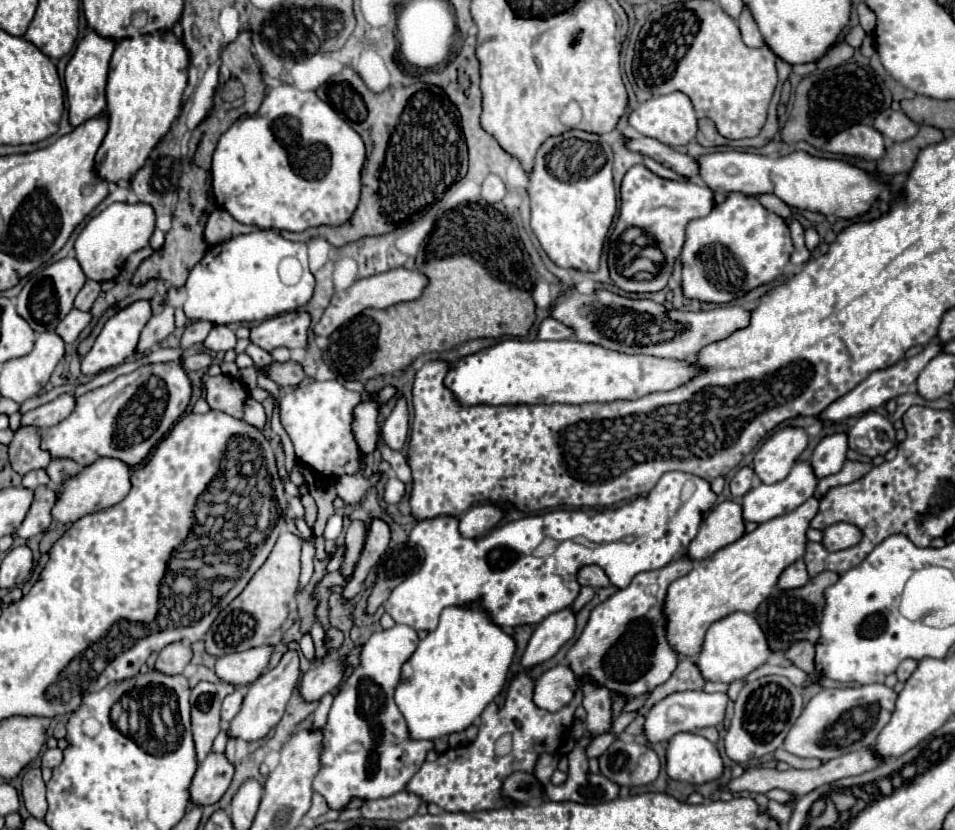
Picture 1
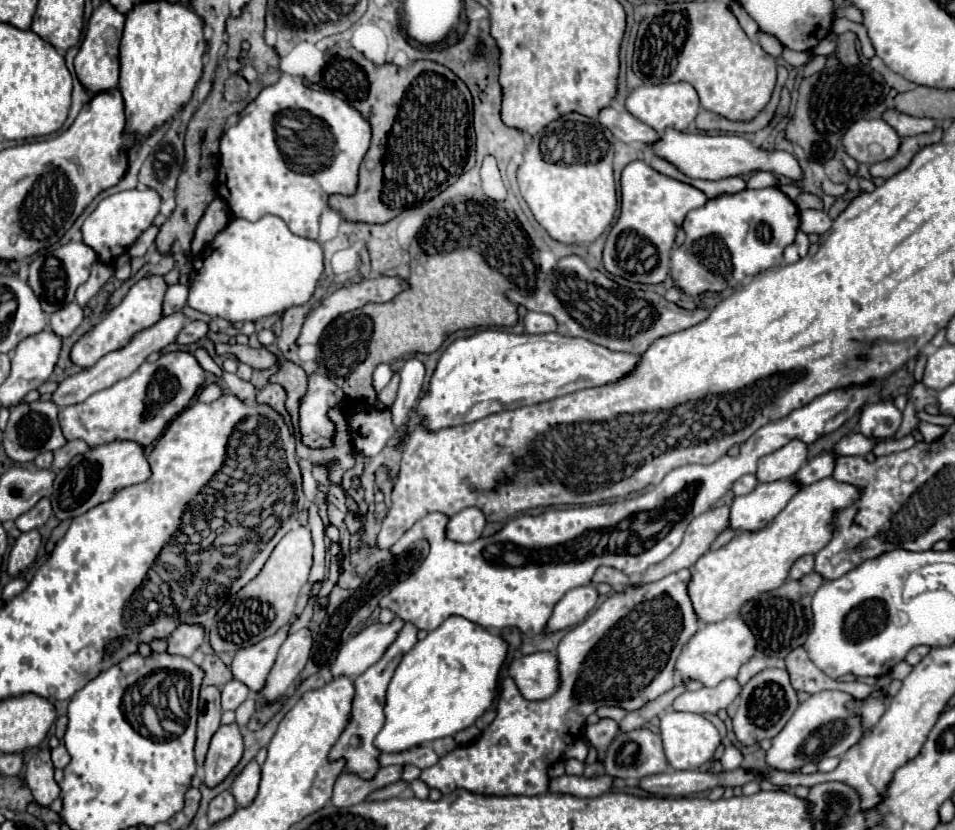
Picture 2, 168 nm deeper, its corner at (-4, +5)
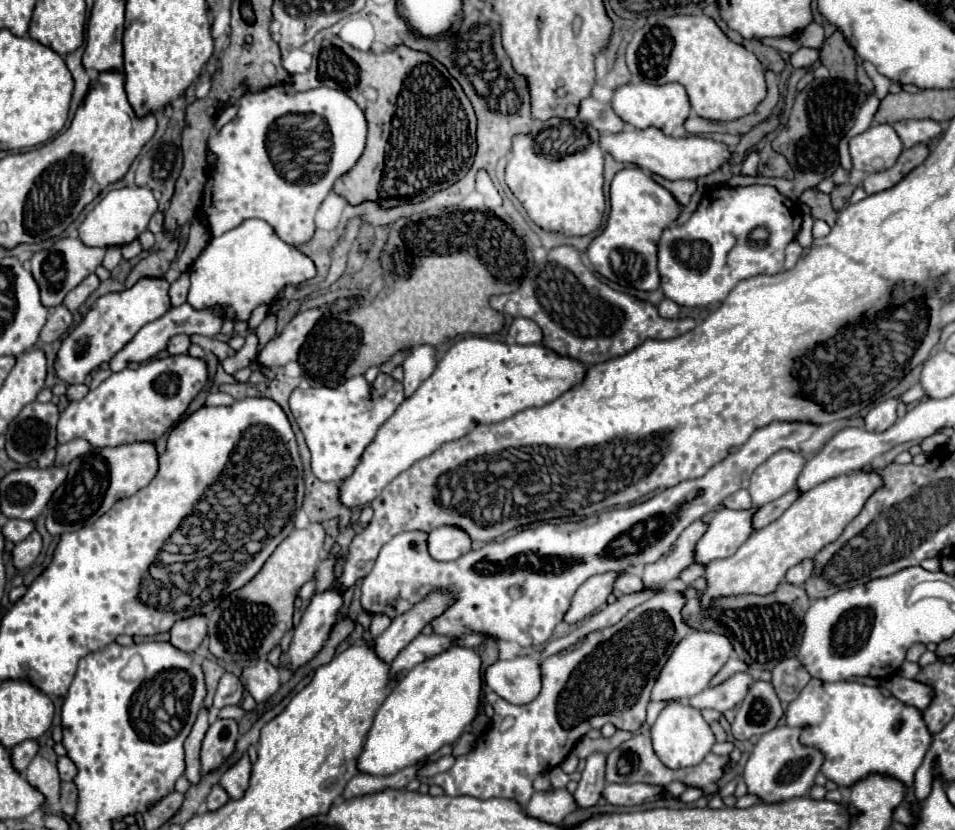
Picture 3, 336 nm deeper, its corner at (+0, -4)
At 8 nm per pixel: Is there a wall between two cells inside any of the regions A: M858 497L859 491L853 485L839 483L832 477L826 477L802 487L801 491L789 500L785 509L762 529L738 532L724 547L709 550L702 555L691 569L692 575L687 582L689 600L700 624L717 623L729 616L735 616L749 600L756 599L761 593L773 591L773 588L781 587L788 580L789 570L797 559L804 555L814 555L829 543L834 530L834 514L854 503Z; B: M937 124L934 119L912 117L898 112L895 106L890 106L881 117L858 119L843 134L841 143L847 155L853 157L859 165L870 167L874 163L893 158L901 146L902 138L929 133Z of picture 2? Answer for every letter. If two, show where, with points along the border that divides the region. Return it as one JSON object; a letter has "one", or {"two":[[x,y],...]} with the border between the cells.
{"A":"one","B":{"two":[[881,116],[891,127],[901,138]]}}

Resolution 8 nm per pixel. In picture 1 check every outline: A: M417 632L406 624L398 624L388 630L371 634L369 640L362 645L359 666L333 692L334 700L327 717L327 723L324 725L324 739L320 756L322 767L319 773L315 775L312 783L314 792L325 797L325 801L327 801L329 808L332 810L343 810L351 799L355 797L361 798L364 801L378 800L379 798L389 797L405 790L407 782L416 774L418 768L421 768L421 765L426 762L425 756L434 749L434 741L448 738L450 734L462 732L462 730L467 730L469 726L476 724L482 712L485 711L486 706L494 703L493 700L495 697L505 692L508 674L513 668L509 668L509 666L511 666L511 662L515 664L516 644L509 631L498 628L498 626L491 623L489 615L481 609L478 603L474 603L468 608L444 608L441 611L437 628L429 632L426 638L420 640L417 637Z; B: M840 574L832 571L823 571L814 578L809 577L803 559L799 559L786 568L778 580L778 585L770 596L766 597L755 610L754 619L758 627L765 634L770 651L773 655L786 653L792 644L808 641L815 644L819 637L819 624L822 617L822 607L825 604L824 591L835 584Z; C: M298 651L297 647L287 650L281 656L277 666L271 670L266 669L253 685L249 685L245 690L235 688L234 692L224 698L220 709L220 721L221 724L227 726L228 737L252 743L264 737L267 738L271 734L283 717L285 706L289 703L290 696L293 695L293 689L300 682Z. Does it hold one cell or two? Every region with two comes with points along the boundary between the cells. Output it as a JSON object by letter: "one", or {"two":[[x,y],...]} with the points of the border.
{"A":{"two":[[419,639],[400,667],[393,699],[405,721],[408,737],[433,741]]},"B":{"two":[[810,579],[799,587],[782,589],[776,586]]},"C":{"two":[[244,690],[240,708],[225,724]]}}

